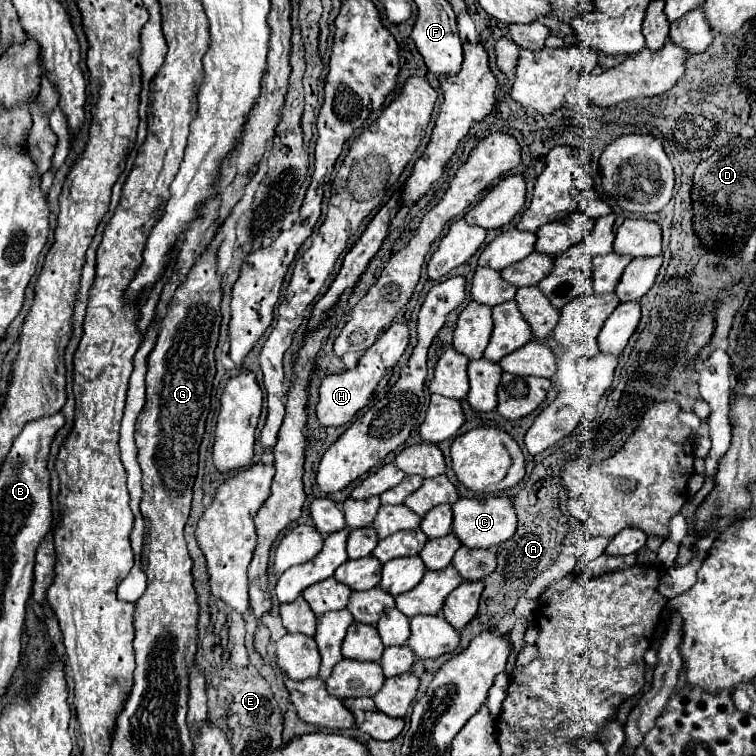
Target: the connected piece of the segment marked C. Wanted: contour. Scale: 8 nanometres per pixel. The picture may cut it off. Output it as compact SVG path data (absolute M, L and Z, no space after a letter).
M483 495L483 497L461 497L453 505L453 533L461 539L463 545L475 549L489 549L501 545L505 539L513 537L517 529L517 515L513 509L513 501L509 497Z

